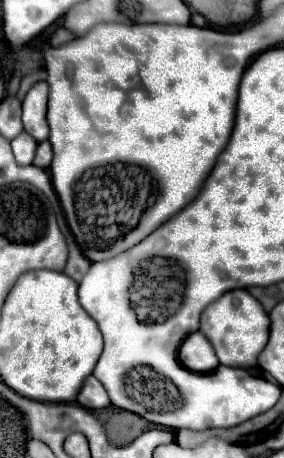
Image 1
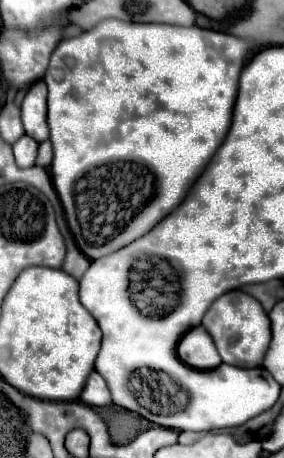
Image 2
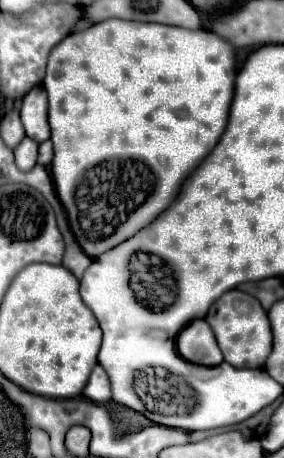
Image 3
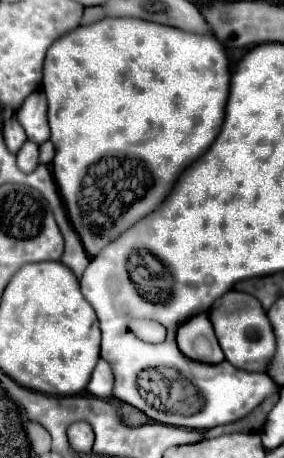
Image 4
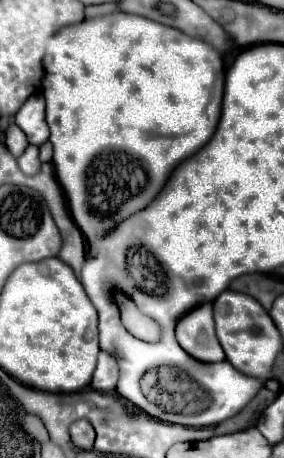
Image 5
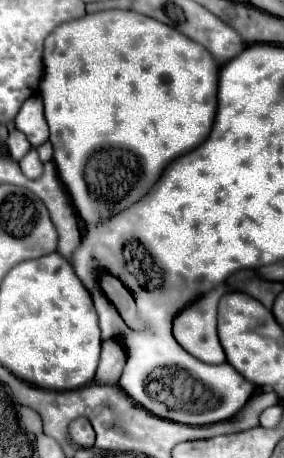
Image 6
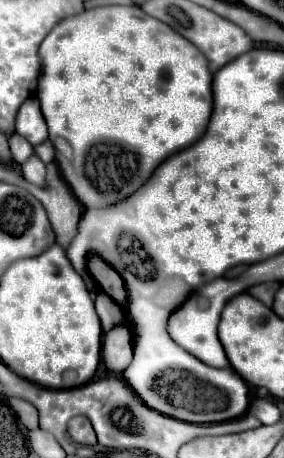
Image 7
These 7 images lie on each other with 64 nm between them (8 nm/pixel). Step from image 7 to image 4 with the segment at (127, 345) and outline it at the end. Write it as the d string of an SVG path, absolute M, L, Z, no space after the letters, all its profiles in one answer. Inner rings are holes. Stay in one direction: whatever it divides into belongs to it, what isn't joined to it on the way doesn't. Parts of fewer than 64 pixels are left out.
M98 360L94 372L92 372L92 378L88 382L88 388L86 392L96 396L96 398L110 398L112 396L112 386L114 386L114 376L112 376L112 370L108 366L108 362L104 360Z

